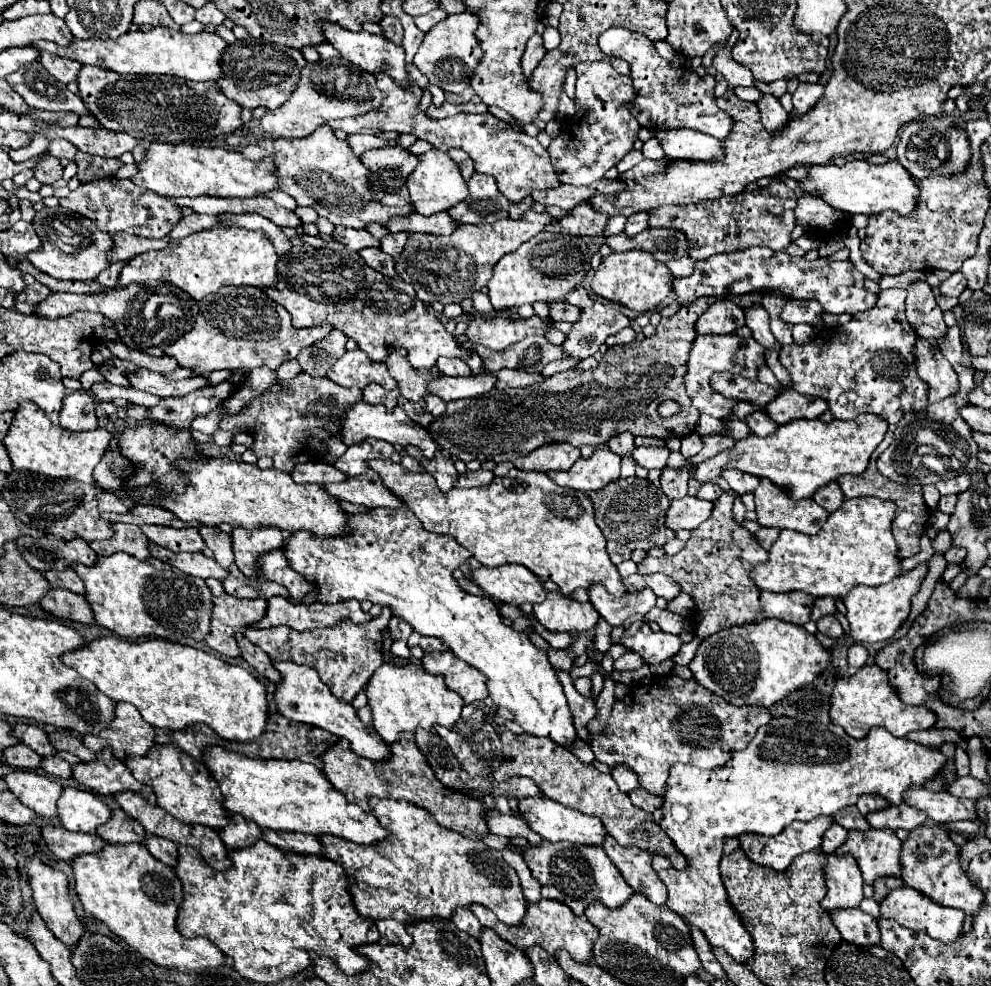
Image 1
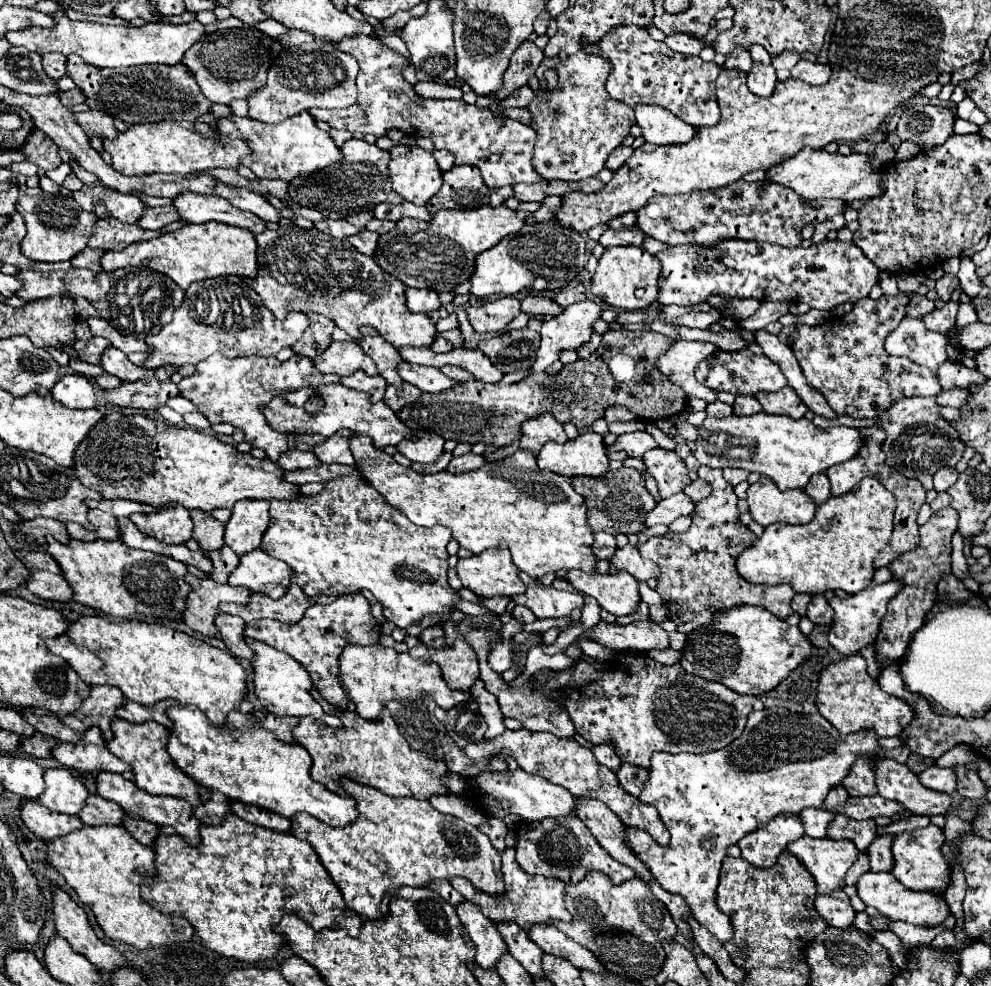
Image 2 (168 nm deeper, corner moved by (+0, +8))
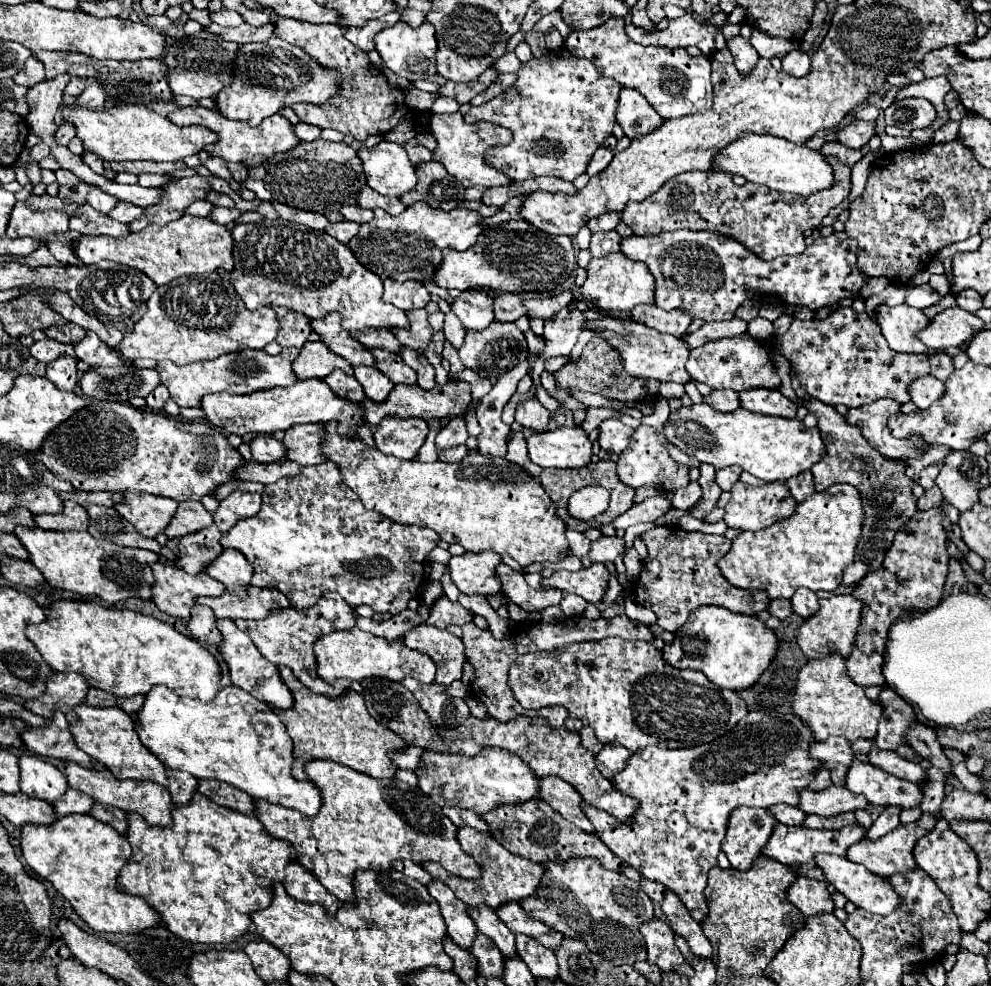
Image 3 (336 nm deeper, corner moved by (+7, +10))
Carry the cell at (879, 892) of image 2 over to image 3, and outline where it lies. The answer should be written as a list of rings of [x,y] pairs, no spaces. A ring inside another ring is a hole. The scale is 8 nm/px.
[[[821,855],[821,857],[817,857],[817,867],[823,869],[827,883],[835,885],[837,891],[843,893],[853,905],[857,905],[857,907],[861,907],[861,909],[865,909],[865,911],[869,911],[869,913],[889,915],[889,913],[897,911],[899,905],[901,905],[899,893],[893,889],[893,885],[891,885],[887,879],[883,879],[883,877],[875,875],[875,873],[869,873],[869,869],[865,869],[865,867],[859,865],[859,863],[849,861],[847,857]]]

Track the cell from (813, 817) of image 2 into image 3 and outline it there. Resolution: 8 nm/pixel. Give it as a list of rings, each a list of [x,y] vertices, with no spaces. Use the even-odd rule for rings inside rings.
[[[773,805],[773,807],[769,807],[769,811],[783,825],[797,825],[799,827],[799,825],[803,825],[803,821],[807,817],[805,811],[801,811],[799,807],[789,807],[789,805]]]

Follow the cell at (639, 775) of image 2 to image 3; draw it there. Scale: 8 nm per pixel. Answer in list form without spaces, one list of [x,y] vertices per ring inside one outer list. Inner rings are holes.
[[[605,745],[603,751],[595,757],[597,769],[603,773],[605,779],[613,779],[621,769],[625,769],[631,753],[621,745]]]

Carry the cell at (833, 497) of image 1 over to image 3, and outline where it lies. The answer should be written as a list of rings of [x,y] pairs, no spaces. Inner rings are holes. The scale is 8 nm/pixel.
[[[805,471],[799,473],[797,477],[793,477],[793,481],[787,481],[787,487],[791,491],[791,495],[795,497],[797,503],[805,501],[807,497],[811,497],[815,493],[815,483],[813,483],[813,473]]]

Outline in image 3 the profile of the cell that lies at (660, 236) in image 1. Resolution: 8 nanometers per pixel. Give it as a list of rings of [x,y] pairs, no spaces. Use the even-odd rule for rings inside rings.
[[[607,231],[607,233],[593,233],[591,237],[591,247],[589,251],[593,253],[593,257],[603,257],[615,251],[621,251],[621,235],[617,231]]]

